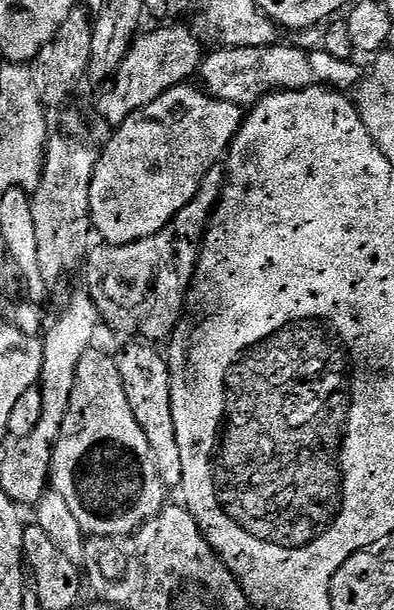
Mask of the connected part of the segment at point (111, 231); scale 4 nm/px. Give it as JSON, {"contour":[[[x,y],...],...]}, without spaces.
{"contour":[[[183,84],[172,88],[168,92],[164,92],[164,96],[160,96],[156,100],[152,100],[152,104],[148,104],[144,108],[140,108],[136,112],[132,112],[132,116],[128,116],[128,120],[124,120],[113,131],[114,134],[106,142],[106,147],[101,147],[98,162],[94,165],[94,175],[92,176],[92,188],[90,189],[90,220],[93,229],[96,231],[103,243],[111,246],[123,246],[124,244],[132,244],[136,240],[144,240],[148,236],[152,236],[156,232],[160,232],[160,228],[164,228],[170,221],[178,215],[180,208],[184,208],[196,196],[196,192],[202,187],[202,183],[211,177],[210,169],[214,165],[221,163],[227,157],[232,140],[238,134],[238,129],[244,121],[243,107],[236,104],[230,104],[228,100],[220,100],[213,98],[206,93],[205,89],[199,88],[194,84]]]}

